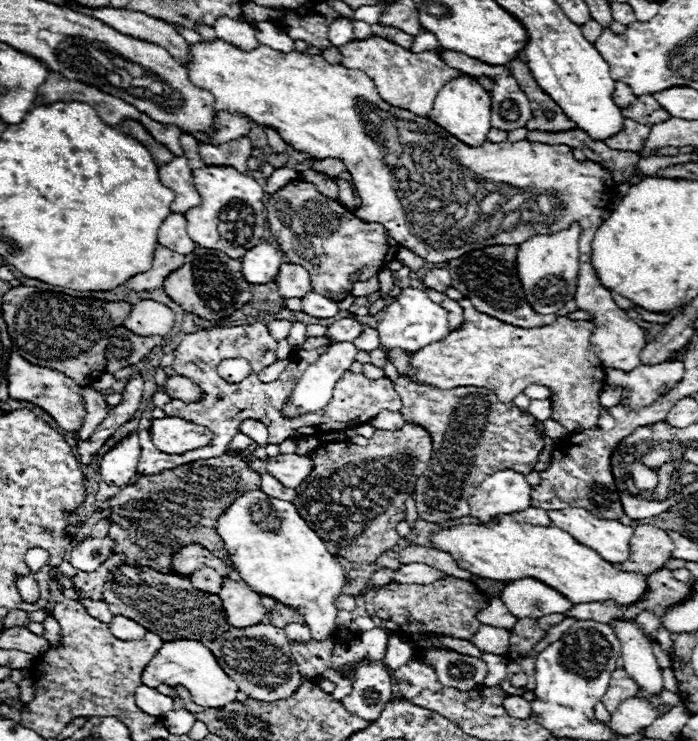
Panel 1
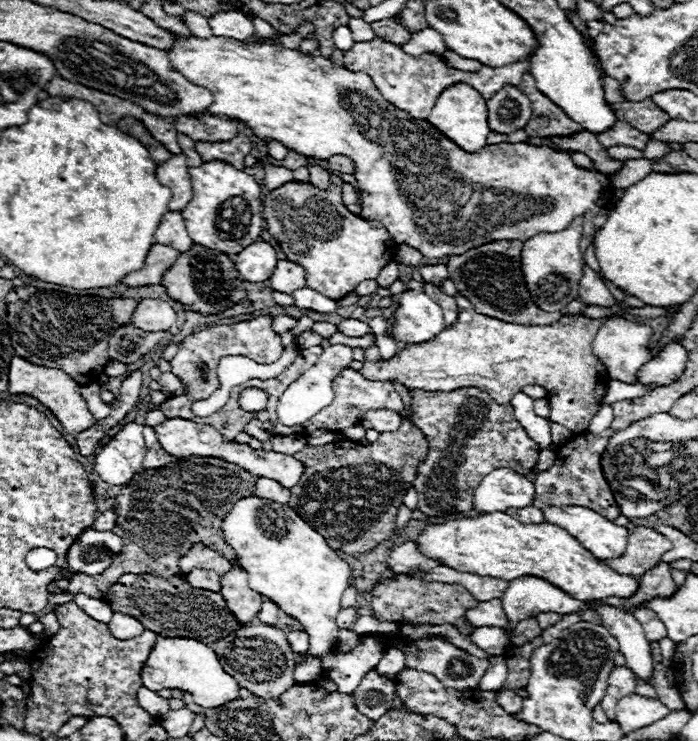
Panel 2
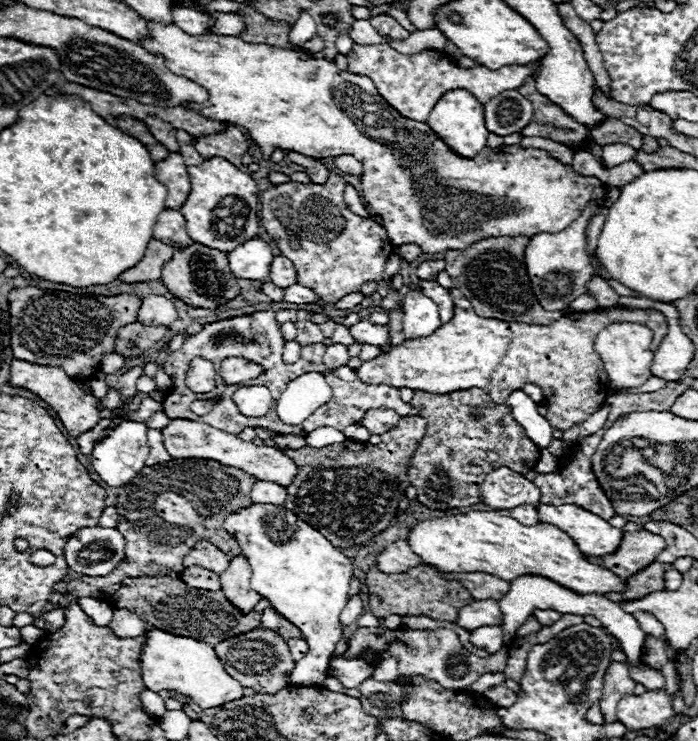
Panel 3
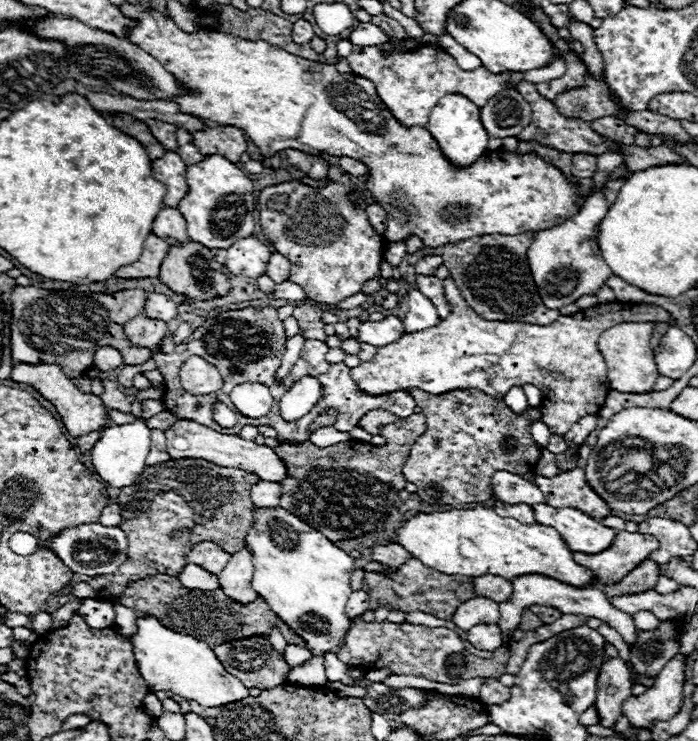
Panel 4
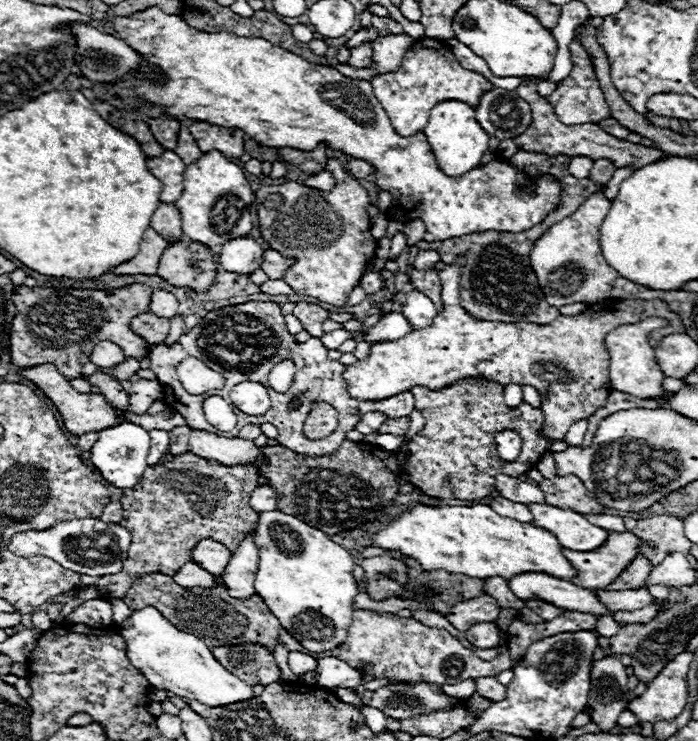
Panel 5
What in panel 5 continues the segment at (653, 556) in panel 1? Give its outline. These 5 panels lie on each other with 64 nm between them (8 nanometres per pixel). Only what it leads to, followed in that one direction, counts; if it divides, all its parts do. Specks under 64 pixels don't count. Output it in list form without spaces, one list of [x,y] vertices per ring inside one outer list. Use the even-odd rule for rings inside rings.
[[[614,532],[598,550],[576,552],[564,548],[564,556],[580,572],[574,580],[576,586],[602,590],[630,566],[630,560],[638,556],[638,546],[640,538],[634,538],[634,534]]]

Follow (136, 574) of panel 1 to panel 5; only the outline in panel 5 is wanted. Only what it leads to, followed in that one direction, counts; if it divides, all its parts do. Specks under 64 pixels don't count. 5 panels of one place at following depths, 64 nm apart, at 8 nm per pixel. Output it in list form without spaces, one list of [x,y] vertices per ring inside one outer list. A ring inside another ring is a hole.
[[[146,574],[138,578],[126,596],[122,598],[132,610],[138,610],[142,606],[154,606],[156,610],[162,610],[162,614],[182,632],[194,634],[196,638],[202,638],[210,648],[214,646],[228,646],[228,644],[244,644],[244,642],[256,642],[266,646],[270,652],[276,646],[280,622],[270,614],[268,606],[262,602],[260,596],[252,596],[248,600],[238,600],[226,594],[226,588],[216,576],[218,586],[216,588],[182,588],[174,582],[172,576],[166,574]]]

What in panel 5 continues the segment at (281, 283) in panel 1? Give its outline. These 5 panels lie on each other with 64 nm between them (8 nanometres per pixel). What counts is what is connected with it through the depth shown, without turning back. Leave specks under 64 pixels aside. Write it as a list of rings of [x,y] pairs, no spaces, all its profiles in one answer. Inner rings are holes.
[[[266,250],[264,252],[262,270],[268,274],[268,278],[280,280],[284,276],[286,268],[290,268],[290,260],[286,260],[282,254],[278,254],[276,250]]]

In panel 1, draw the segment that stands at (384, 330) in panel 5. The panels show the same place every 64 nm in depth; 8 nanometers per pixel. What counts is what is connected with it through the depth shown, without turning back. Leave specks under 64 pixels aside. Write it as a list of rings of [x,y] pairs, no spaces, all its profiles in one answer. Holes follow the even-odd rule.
[[[348,316],[348,318],[342,318],[334,324],[330,324],[326,334],[328,334],[328,338],[332,338],[336,342],[350,342],[350,340],[358,338],[362,334],[362,330],[364,328],[352,316]]]

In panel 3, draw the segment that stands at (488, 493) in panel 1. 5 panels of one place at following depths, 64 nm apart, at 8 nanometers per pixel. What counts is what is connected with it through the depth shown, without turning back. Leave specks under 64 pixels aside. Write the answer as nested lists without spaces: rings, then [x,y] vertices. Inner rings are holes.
[[[502,466],[484,478],[480,498],[488,508],[506,510],[522,504],[538,504],[540,490],[522,474],[516,474],[514,470]]]

